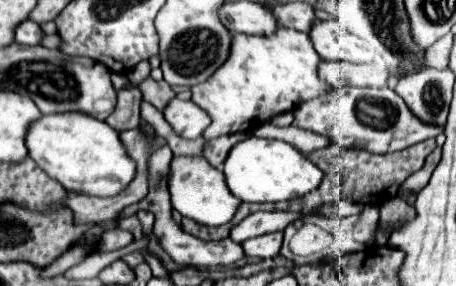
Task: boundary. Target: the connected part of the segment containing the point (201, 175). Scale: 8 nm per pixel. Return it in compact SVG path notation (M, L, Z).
M173 156L169 164L169 194L173 208L199 224L205 226L221 226L229 222L237 210L241 200L233 198L229 192L223 172L213 168L203 156Z

